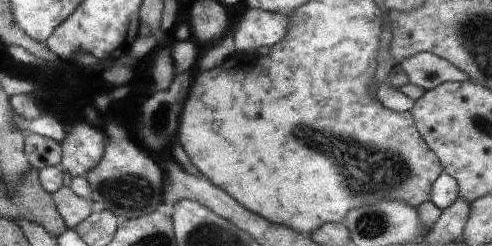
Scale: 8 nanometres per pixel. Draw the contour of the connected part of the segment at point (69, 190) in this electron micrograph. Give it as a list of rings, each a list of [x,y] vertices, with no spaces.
[[[64,186],[54,195],[61,214],[66,218],[69,229],[74,230],[95,212],[93,201],[80,197],[72,186]]]

